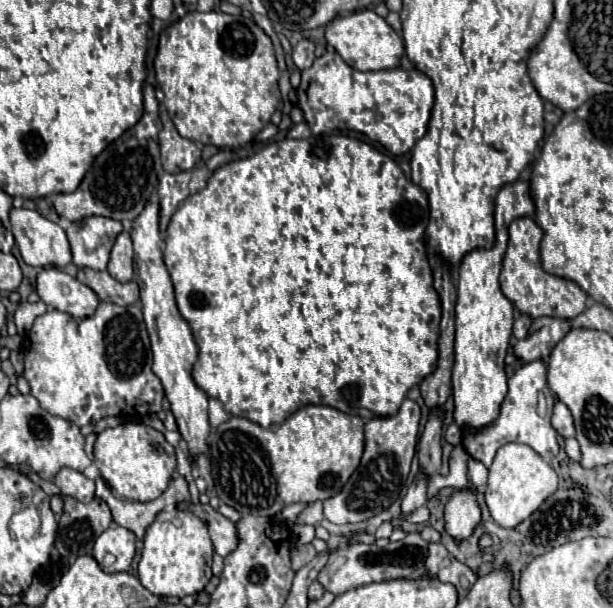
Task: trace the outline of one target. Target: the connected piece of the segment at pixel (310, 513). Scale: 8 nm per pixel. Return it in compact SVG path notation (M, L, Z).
M314 501L310 503L296 519L296 523L310 523L310 525L316 525L318 521L324 519L324 513L322 513L322 501Z

